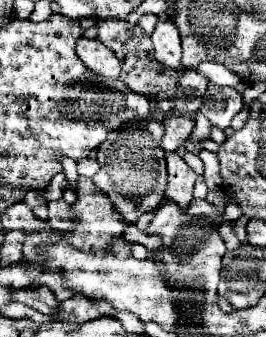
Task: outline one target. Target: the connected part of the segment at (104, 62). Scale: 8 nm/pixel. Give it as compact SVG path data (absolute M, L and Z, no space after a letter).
M79 38L77 46L77 56L81 58L81 62L97 76L103 78L119 78L121 74L121 66L119 60L109 48L105 48L97 38L87 40L87 38Z

